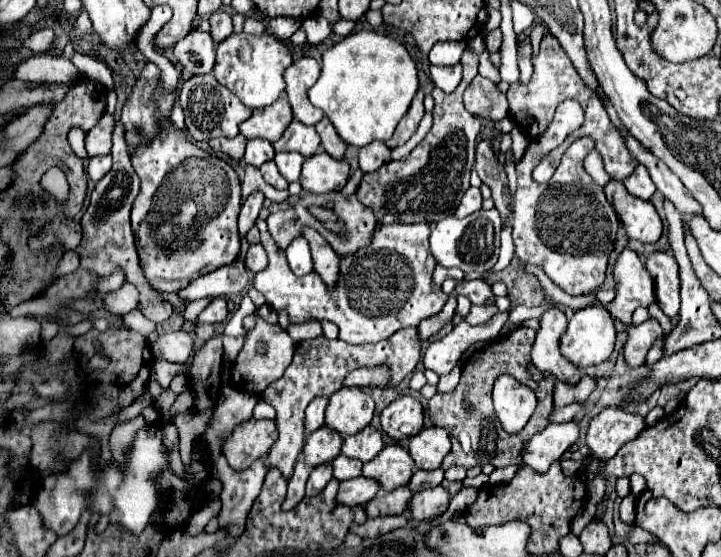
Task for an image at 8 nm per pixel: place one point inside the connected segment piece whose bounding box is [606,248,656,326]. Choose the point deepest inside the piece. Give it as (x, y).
(634, 286)

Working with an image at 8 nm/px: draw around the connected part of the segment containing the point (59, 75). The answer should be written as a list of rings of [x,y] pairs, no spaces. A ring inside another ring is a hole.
[[[74,41],[66,46],[62,56],[30,56],[28,60],[20,62],[16,68],[16,78],[26,82],[76,82],[80,78],[80,72],[72,66],[70,56],[74,54]]]

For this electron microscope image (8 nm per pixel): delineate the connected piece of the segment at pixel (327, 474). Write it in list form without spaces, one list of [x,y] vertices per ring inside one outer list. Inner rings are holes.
[[[322,464],[316,470],[312,470],[308,484],[306,484],[306,496],[316,496],[320,494],[326,484],[332,480],[332,466],[330,464]]]

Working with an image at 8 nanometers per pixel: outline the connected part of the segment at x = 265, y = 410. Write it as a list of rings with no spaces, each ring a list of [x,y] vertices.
[[[264,400],[258,402],[258,406],[253,410],[254,419],[275,419],[276,412],[272,406],[268,406]]]

